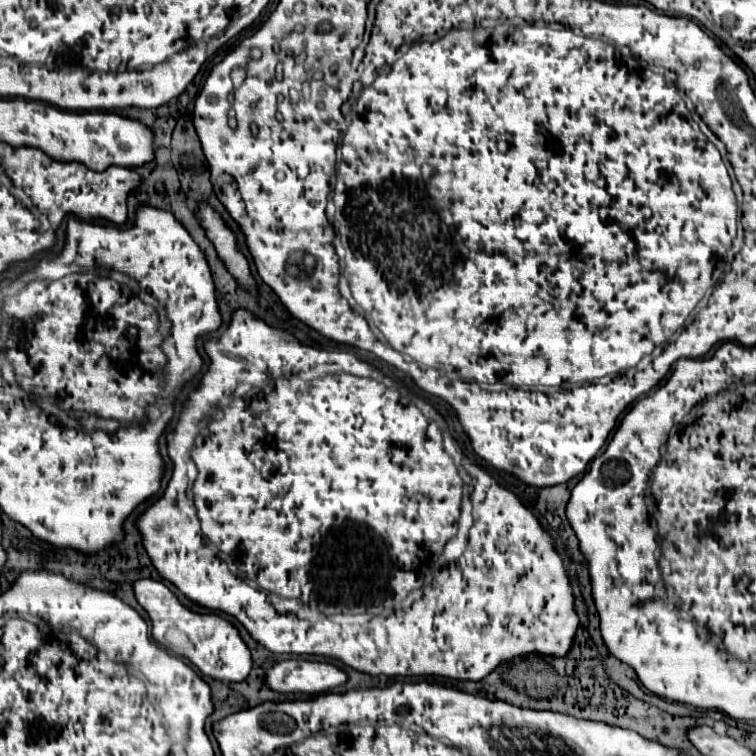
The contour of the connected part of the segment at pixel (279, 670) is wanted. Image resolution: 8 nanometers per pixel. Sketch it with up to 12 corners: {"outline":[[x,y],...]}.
{"outline":[[287,659],[263,685],[277,693],[319,695],[347,675],[325,661]]}

